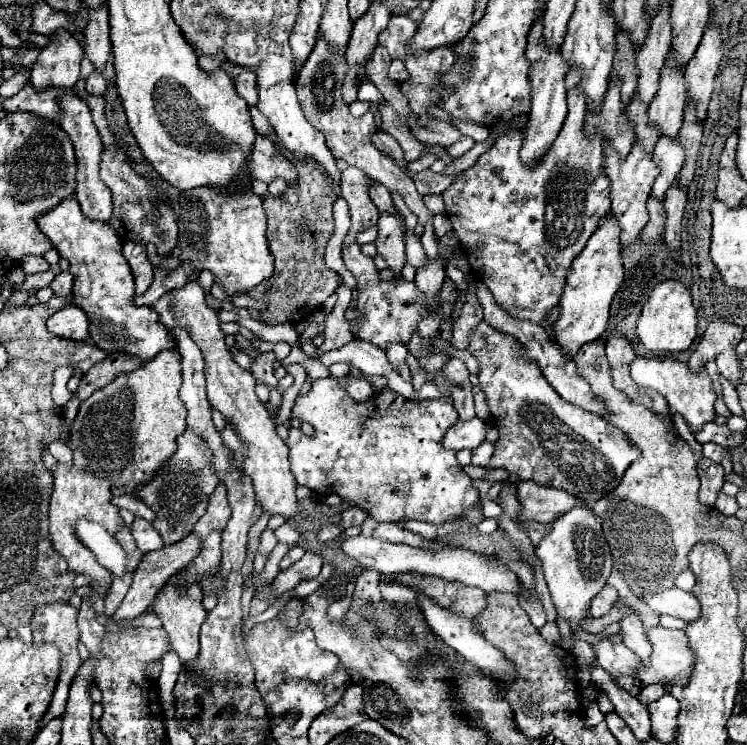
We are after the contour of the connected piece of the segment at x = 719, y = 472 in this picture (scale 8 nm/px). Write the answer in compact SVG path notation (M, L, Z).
M702 458L700 464L698 464L698 476L700 476L700 502L706 504L706 506L714 506L720 490L722 490L722 484L724 484L724 470L720 464L708 460L708 458Z

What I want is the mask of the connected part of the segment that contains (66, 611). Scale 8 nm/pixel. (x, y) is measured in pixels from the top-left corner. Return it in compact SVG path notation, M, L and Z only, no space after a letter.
M56 602L56 604L44 604L40 608L36 608L34 612L34 618L32 618L32 632L34 632L34 644L56 644L58 650L60 650L60 678L58 678L58 684L56 684L56 690L54 690L54 696L52 696L52 702L48 706L48 712L44 714L44 718L40 720L40 726L48 724L48 720L52 718L58 718L64 714L66 710L66 702L68 702L68 692L70 692L70 684L72 680L76 678L76 672L82 664L80 660L80 654L78 654L78 626L76 626L76 608L70 606L70 604L62 604L62 602Z

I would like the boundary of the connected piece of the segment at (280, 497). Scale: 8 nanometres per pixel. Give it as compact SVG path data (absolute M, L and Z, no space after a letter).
M188 282L180 290L170 290L164 294L152 308L160 314L160 322L164 322L166 328L186 328L192 336L192 340L200 346L206 366L206 384L208 384L208 398L210 404L222 412L222 416L228 420L228 424L236 430L240 440L248 446L248 456L244 460L244 472L252 478L254 490L256 490L256 504L262 506L264 512L282 514L286 518L292 518L298 512L296 504L296 480L290 472L288 464L288 446L284 440L276 434L276 426L272 424L266 406L258 400L254 388L256 380L248 370L242 370L230 356L230 350L224 342L224 332L220 330L218 312L206 304L204 290L198 282Z

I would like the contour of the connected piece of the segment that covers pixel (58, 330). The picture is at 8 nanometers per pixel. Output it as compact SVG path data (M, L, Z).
M74 304L64 306L56 314L52 314L46 326L52 334L68 340L86 340L88 336L88 316Z

